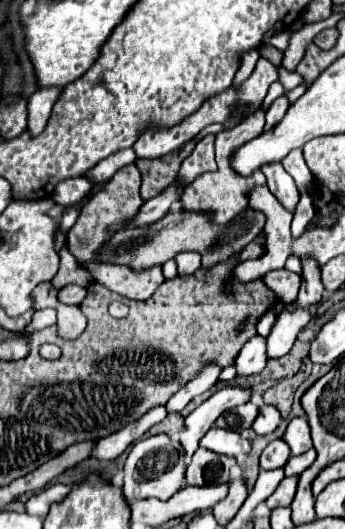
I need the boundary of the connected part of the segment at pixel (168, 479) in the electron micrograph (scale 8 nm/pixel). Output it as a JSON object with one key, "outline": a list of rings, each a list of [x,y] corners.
{"outline":[[[165,433],[149,435],[135,443],[135,447],[131,449],[131,453],[125,461],[123,493],[129,503],[137,501],[137,499],[149,499],[149,497],[157,497],[157,499],[165,501],[175,491],[181,489],[185,469],[187,469],[185,453],[183,453],[183,445],[179,445],[179,441],[173,441]]]}

